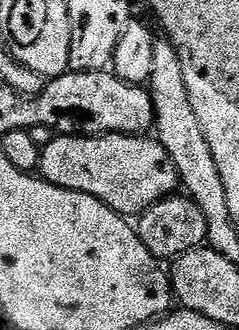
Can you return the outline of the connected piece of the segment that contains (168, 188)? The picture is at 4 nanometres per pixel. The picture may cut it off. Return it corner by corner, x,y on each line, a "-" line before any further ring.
58,134
51,139
49,144
42,147
40,174
41,177
52,184
63,186
64,188
75,190
76,192
84,192
88,196
100,200
105,206
110,206
117,214
123,216
131,216
130,214
140,216
149,206
156,205
162,198
171,197
180,186
178,169
172,160
172,156
168,156
168,152
159,144
157,137
147,136
146,134

